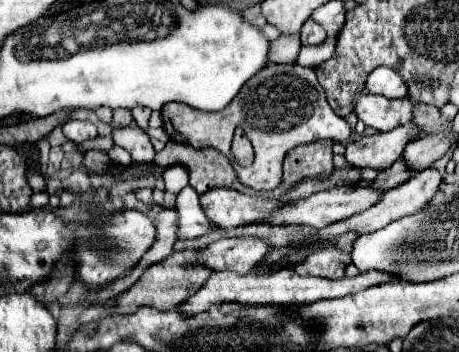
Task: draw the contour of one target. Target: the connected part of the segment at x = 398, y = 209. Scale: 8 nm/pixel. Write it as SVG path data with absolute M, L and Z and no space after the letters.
M429 167L429 169L425 169L423 173L415 173L409 181L405 181L405 183L401 183L401 185L389 189L387 193L383 193L381 201L375 203L373 207L369 207L367 211L363 211L363 213L359 213L359 215L353 215L353 217L349 217L349 219L331 223L331 225L327 225L323 231L319 229L315 237L339 237L339 233L345 233L345 231L357 231L357 233L363 235L363 233L373 233L373 231L377 231L377 229L383 229L383 227L389 225L391 221L397 221L397 219L401 219L401 217L405 217L405 215L413 215L413 213L425 209L425 207L429 205L429 201L433 199L433 195L439 191L439 185L441 185L441 183L443 183L441 173L439 173L437 169L433 169L433 167Z

